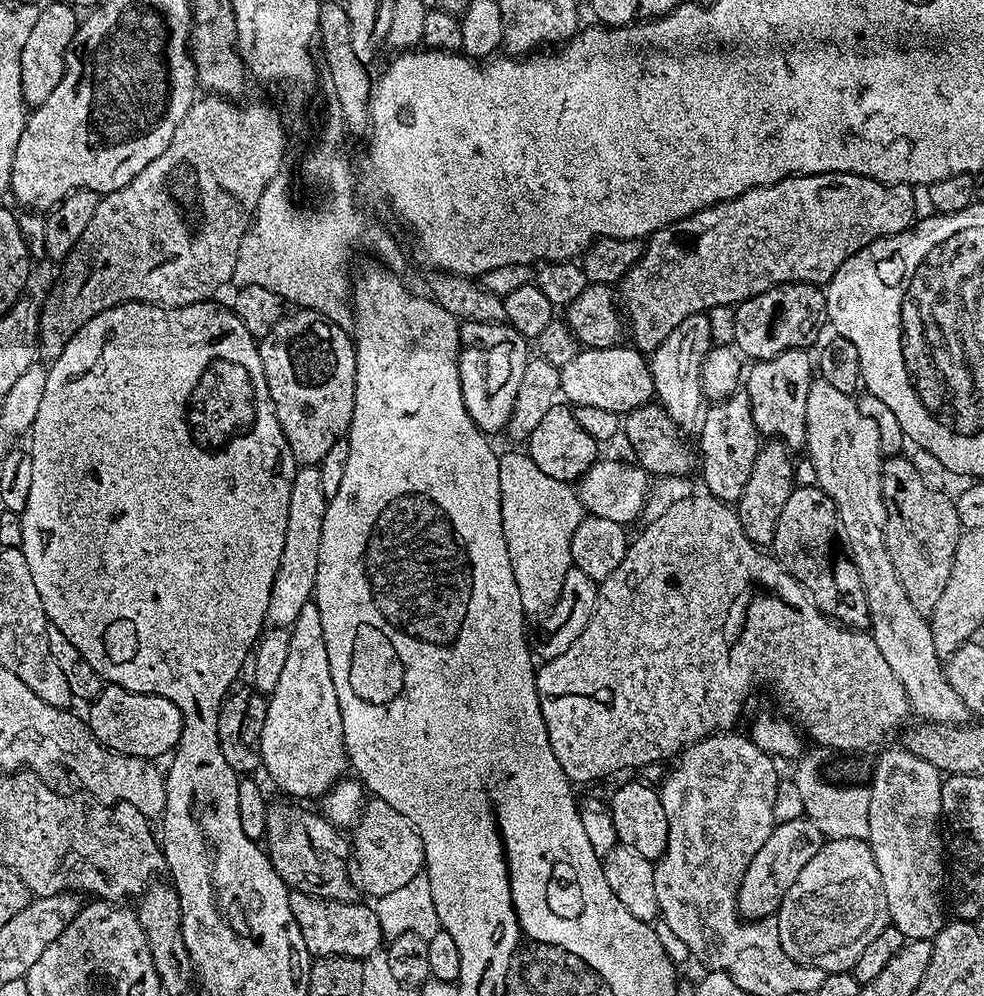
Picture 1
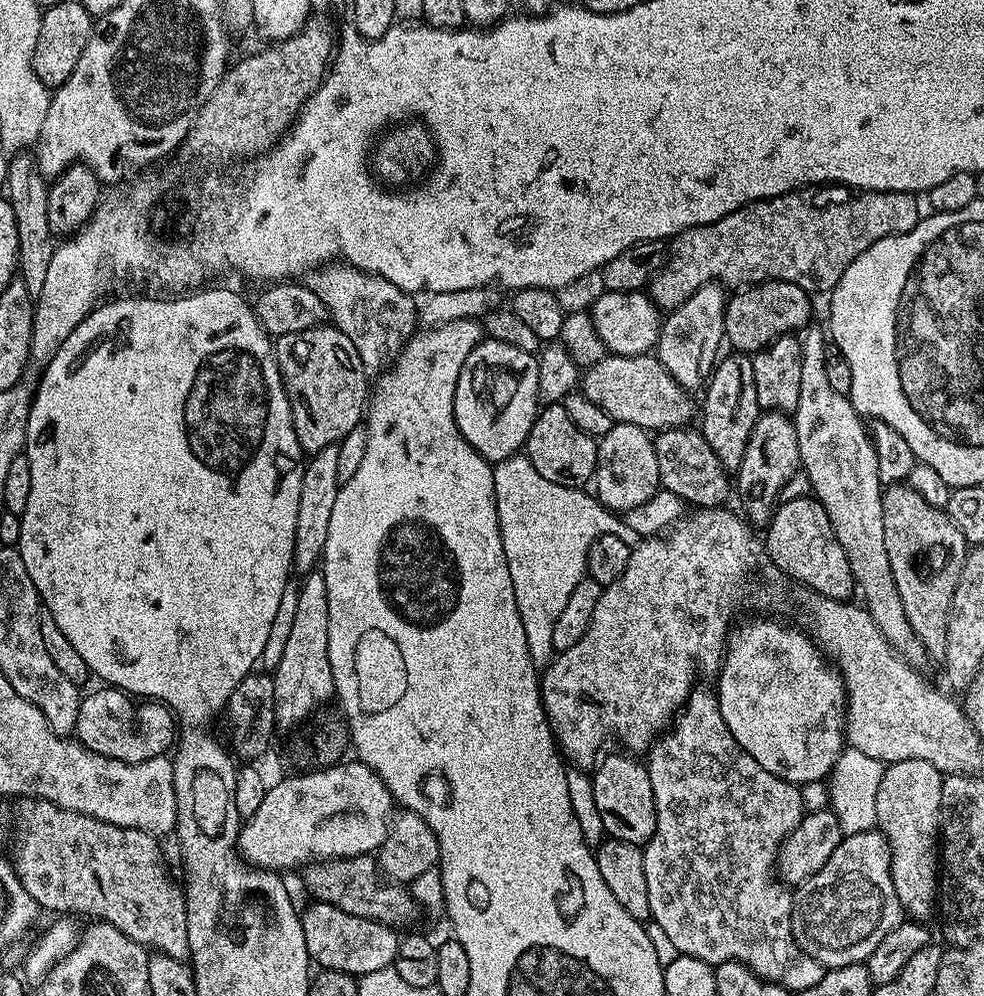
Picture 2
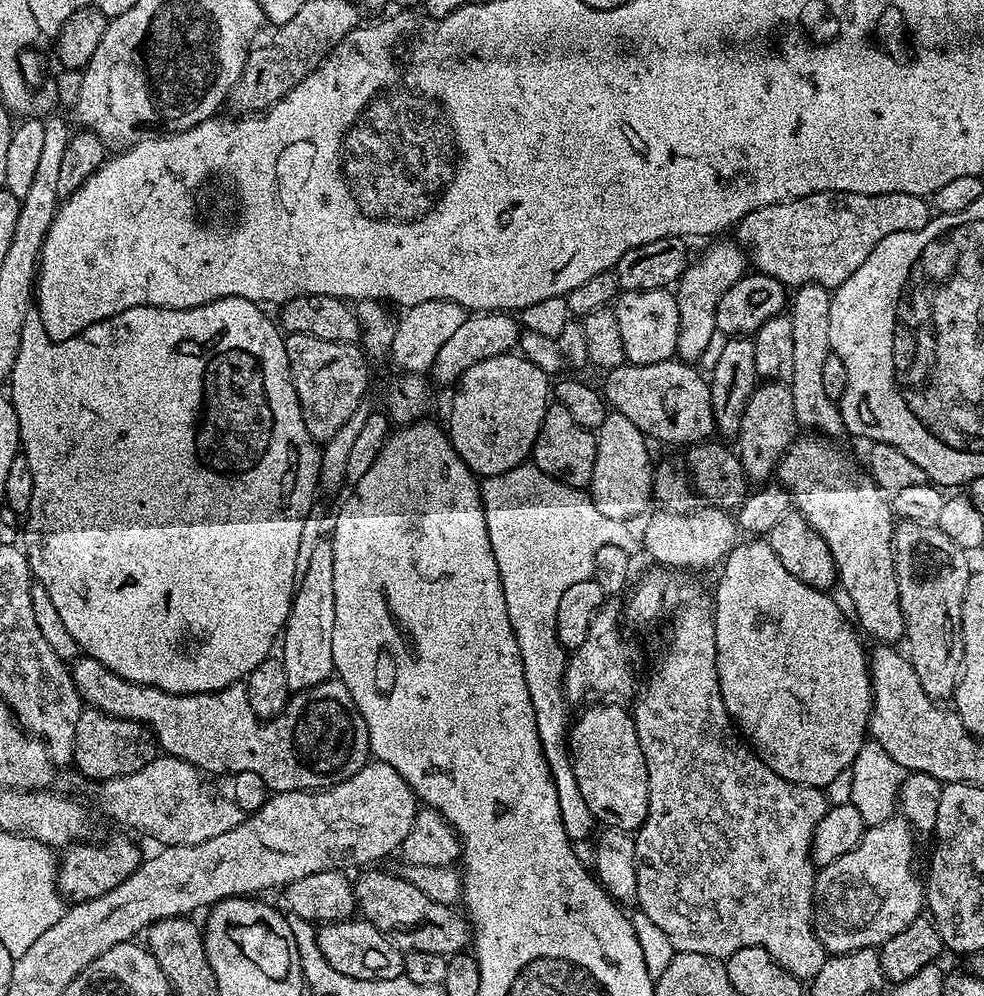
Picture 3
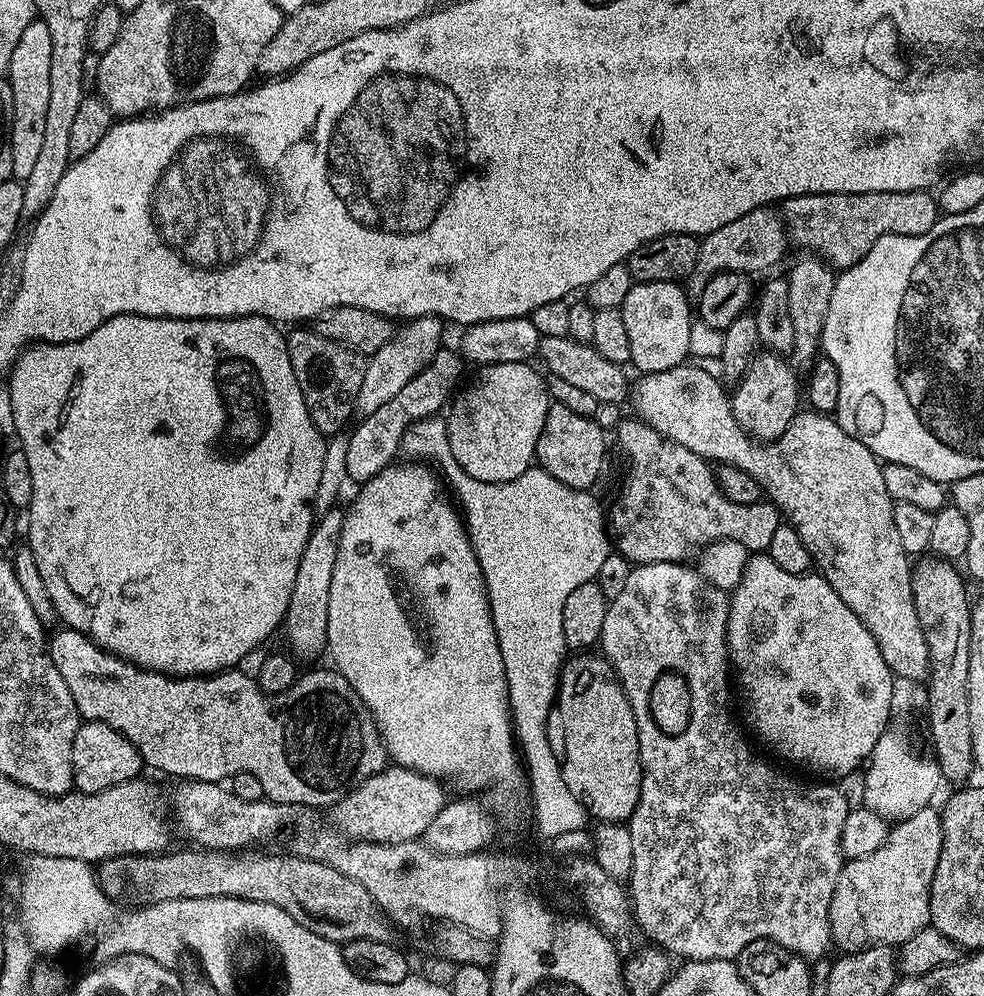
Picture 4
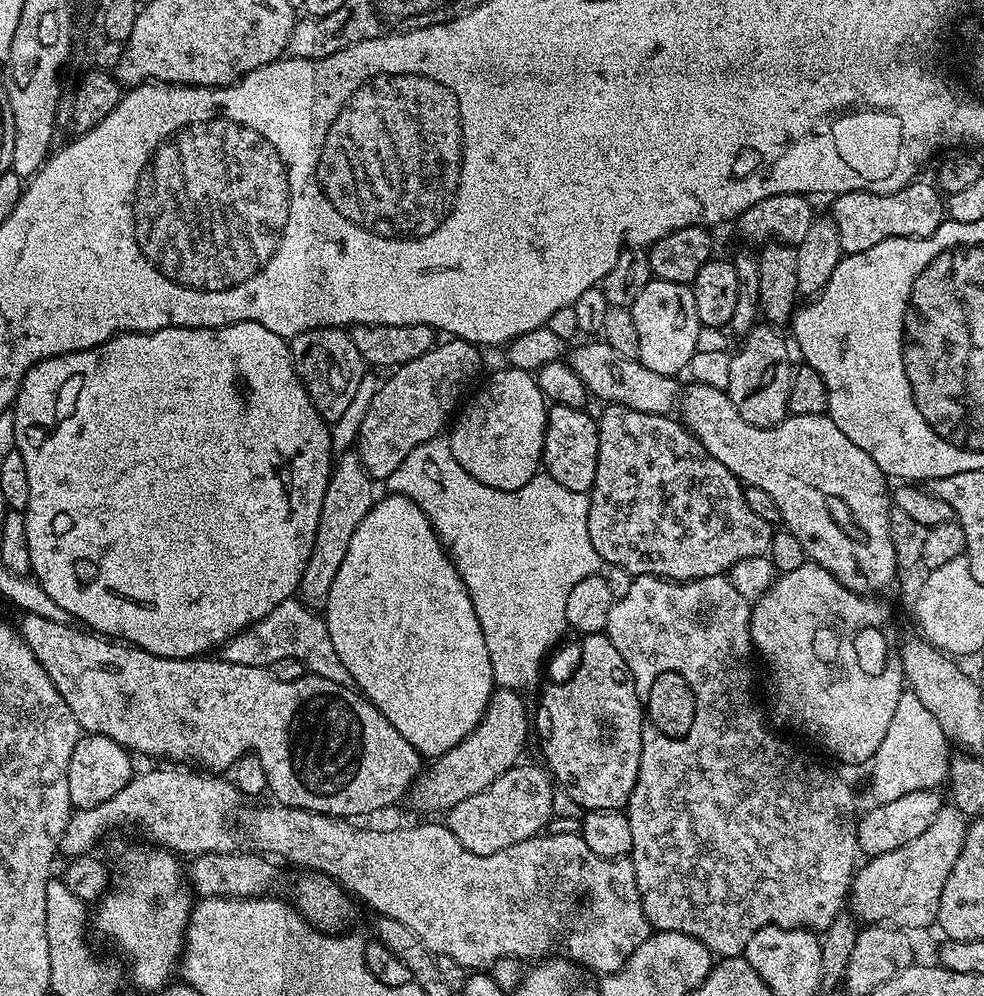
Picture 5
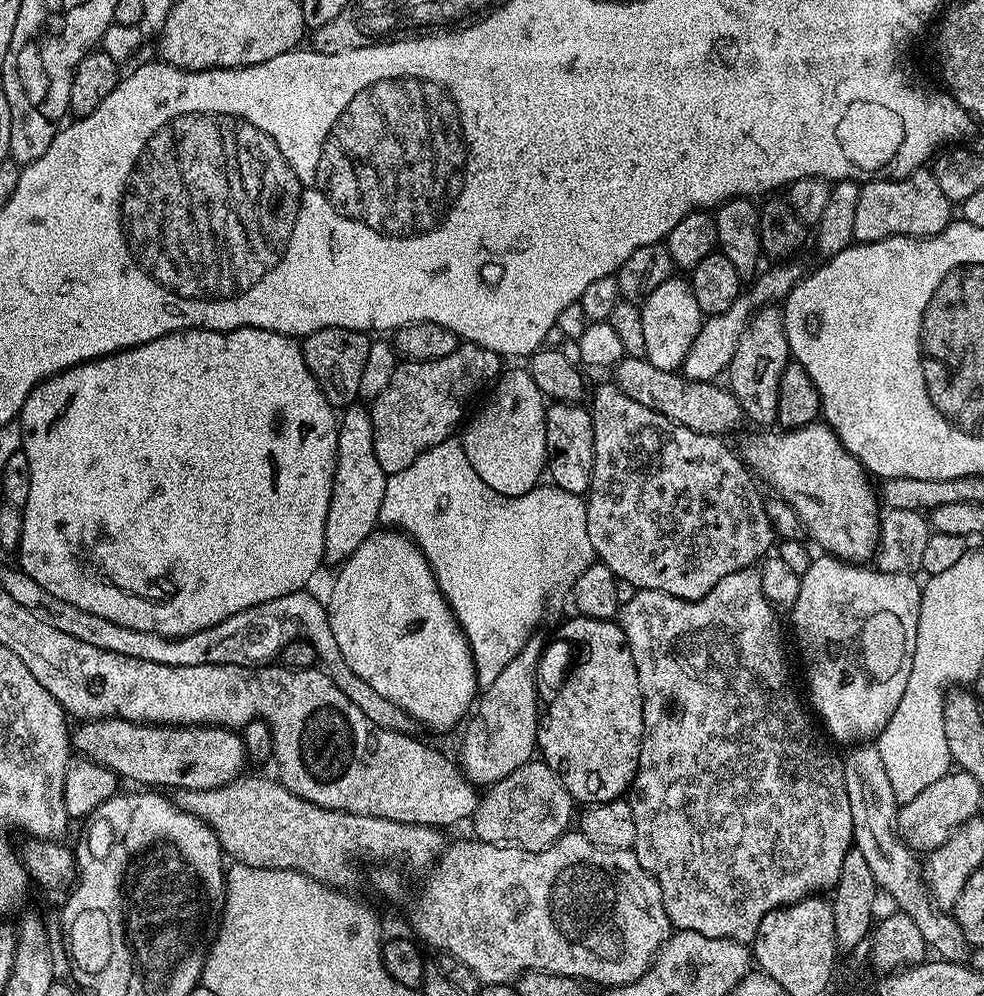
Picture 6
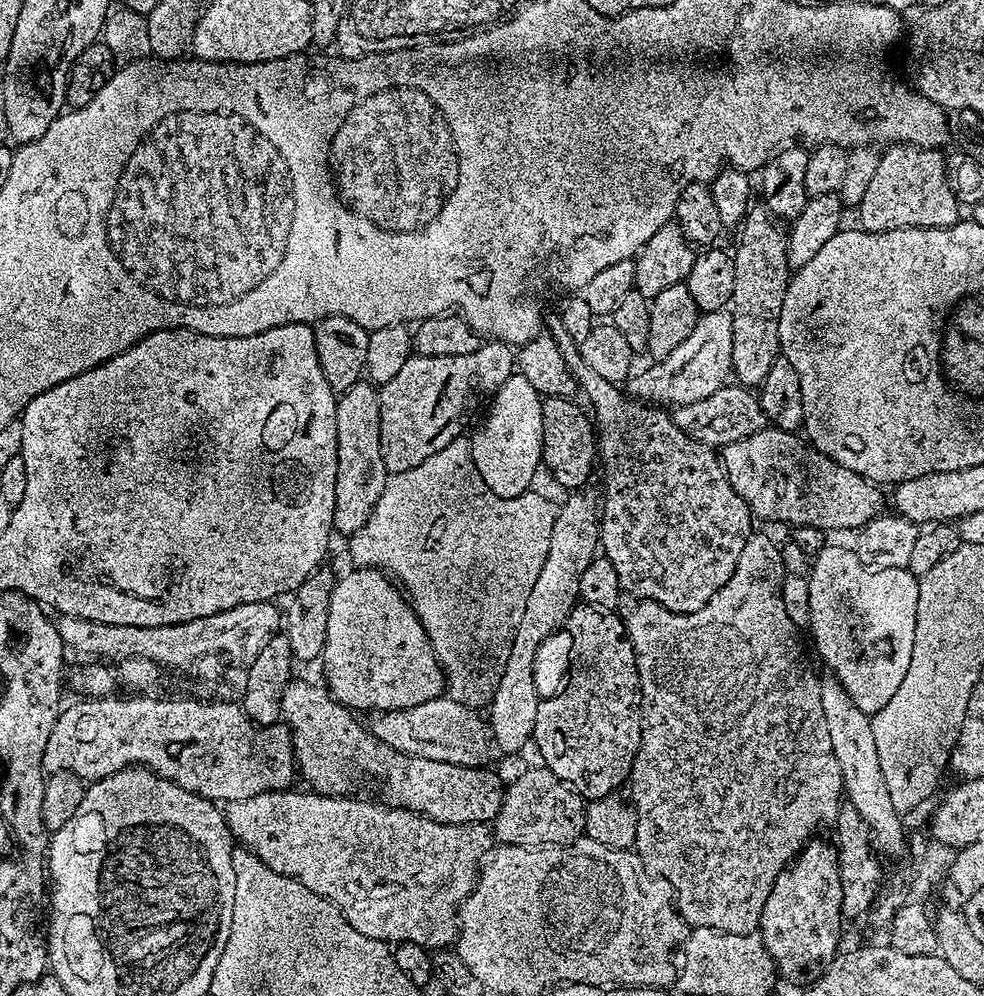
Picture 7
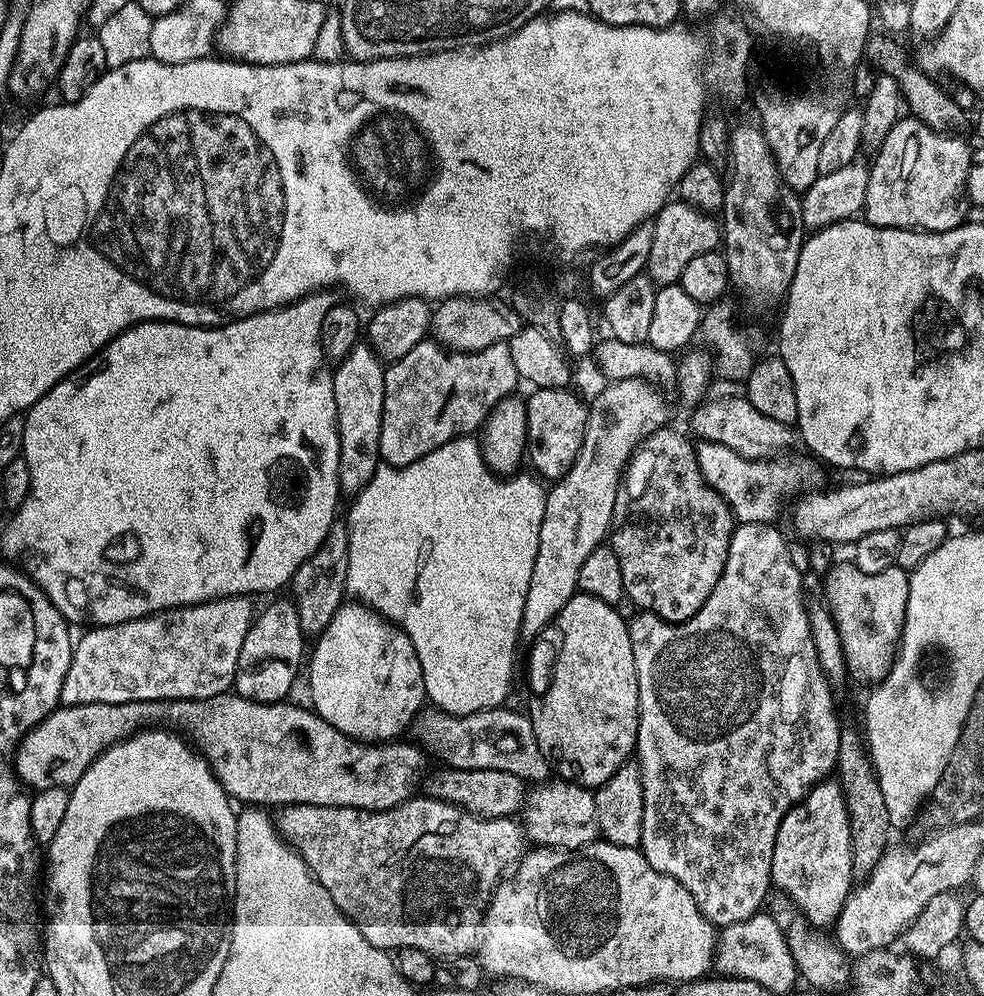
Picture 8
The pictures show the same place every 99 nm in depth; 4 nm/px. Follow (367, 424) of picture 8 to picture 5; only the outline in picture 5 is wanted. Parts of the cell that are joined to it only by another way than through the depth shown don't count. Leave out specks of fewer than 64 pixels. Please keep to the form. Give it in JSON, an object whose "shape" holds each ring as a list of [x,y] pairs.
{"shape":[[[359,451],[339,453],[326,486],[326,494],[322,498],[322,514],[318,518],[318,530],[314,534],[314,550],[300,579],[298,596],[305,604],[320,606],[327,601],[330,586],[334,586],[334,578],[338,575],[338,566],[342,566],[342,558],[346,558],[346,550],[350,550],[350,538],[354,530],[358,530],[358,522],[366,518],[373,506],[372,487],[374,481],[364,469]]]}

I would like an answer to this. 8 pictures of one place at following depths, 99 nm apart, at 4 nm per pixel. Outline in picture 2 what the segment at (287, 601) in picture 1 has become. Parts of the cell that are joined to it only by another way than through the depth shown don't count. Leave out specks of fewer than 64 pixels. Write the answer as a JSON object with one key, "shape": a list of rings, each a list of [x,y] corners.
{"shape":[[[331,444],[307,457],[302,474],[302,494],[298,497],[298,518],[294,538],[292,567],[297,573],[307,574],[321,563],[326,534],[330,534],[330,514],[340,493],[338,478],[338,447]]]}

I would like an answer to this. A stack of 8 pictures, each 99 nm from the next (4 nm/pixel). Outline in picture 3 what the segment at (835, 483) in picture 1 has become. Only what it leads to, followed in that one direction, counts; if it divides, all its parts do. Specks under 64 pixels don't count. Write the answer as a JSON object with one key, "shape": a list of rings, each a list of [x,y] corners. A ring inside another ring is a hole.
{"shape":[[[816,284],[799,285],[790,300],[788,315],[790,327],[794,333],[794,374],[790,381],[797,425],[806,427],[813,433],[825,438],[837,438],[845,435],[846,429],[840,417],[837,401],[826,394],[822,386],[822,366],[826,358],[832,355],[830,346],[830,302],[829,289]],[[795,292],[797,292],[795,294]]]}

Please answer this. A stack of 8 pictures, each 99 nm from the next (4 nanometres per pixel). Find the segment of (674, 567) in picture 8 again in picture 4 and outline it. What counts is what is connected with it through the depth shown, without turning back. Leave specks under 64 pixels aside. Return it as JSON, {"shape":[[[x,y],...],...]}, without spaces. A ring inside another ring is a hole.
{"shape":[[[639,418],[621,419],[614,429],[616,444],[628,463],[620,497],[612,504],[606,520],[614,537],[614,548],[633,565],[691,561],[691,556],[716,540],[740,542],[749,553],[763,553],[782,522],[775,504],[730,502],[720,489],[713,465],[694,450],[678,446]],[[713,468],[713,472],[712,472]]]}

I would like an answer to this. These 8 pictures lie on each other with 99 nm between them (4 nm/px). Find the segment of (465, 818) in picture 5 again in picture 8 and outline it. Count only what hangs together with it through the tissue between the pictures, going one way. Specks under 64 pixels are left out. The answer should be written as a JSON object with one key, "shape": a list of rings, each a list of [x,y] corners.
{"shape":[[[544,782],[527,793],[522,809],[524,835],[533,845],[557,850],[583,850],[595,845],[600,827],[596,821],[596,797],[589,789],[571,782]]]}

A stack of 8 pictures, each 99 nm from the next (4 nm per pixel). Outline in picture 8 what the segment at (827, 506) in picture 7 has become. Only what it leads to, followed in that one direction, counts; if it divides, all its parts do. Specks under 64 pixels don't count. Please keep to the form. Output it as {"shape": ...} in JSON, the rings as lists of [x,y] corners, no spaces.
{"shape":[[[709,440],[697,441],[694,449],[704,481],[727,501],[733,519],[737,523],[773,523],[777,519],[775,516],[779,514],[784,500],[791,501],[799,497],[809,487],[807,484],[812,480],[813,461],[807,455],[796,456],[793,460],[784,460],[788,458],[748,460],[728,446]]]}

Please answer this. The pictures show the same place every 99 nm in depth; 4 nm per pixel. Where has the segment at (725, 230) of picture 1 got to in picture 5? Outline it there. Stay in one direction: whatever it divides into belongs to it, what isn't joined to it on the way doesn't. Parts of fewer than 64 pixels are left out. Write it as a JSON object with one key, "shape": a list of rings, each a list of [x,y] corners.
{"shape":[[[913,182],[896,192],[841,192],[831,201],[830,217],[836,224],[838,237],[841,238],[841,250],[844,254],[870,250],[870,246],[878,246],[878,242],[889,240],[895,236],[911,236],[919,238],[934,234],[938,226],[946,219],[946,204],[941,193],[931,183]]]}

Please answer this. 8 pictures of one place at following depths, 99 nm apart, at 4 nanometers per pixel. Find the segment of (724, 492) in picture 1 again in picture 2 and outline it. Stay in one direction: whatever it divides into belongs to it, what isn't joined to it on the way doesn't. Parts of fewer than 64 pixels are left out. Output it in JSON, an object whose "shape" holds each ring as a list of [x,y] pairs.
{"shape":[[[733,351],[732,356],[727,354],[719,357],[718,363],[713,367],[711,376],[706,381],[703,389],[704,413],[700,416],[698,431],[704,435],[706,442],[710,442],[710,450],[718,456],[718,462],[727,468],[729,473],[736,473],[742,466],[742,454],[746,454],[746,442],[750,438],[750,430],[754,430],[754,422],[761,414],[760,403],[758,402],[758,390],[754,390],[754,366],[752,356]]]}

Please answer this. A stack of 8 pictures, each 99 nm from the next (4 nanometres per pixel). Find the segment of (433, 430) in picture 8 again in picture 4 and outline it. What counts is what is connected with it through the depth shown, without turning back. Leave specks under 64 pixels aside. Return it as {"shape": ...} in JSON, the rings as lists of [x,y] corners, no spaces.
{"shape":[[[448,346],[441,347],[430,363],[421,372],[414,374],[414,378],[410,378],[406,386],[402,386],[400,393],[390,398],[390,402],[378,406],[374,414],[363,417],[359,421],[361,424],[353,431],[351,429],[349,435],[346,457],[348,480],[352,482],[357,480],[357,485],[362,486],[370,478],[386,470],[388,465],[401,455],[400,443],[408,427],[415,420],[437,415],[453,399],[457,391],[456,383],[459,382],[464,368],[466,369],[466,364],[459,351],[451,352]]]}

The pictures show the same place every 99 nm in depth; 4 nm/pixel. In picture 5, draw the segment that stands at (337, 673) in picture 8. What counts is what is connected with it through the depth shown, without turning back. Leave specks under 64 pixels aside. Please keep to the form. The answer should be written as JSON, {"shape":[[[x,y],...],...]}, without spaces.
{"shape":[[[395,494],[385,495],[385,500],[377,499],[371,510],[358,522],[358,530],[350,538],[350,550],[346,550],[346,558],[342,558],[342,566],[338,566],[338,575],[334,578],[334,586],[330,586],[330,594],[326,601],[326,619],[330,630],[330,642],[334,642],[334,650],[338,650],[338,658],[350,670],[352,684],[374,705],[380,713],[414,746],[421,757],[439,758],[458,742],[462,742],[478,726],[484,717],[486,706],[494,691],[492,679],[492,663],[486,650],[486,638],[482,634],[482,626],[478,622],[478,614],[474,610],[474,602],[458,574],[456,565],[452,563],[447,547],[441,544],[440,536],[428,521],[428,515],[410,498]]]}

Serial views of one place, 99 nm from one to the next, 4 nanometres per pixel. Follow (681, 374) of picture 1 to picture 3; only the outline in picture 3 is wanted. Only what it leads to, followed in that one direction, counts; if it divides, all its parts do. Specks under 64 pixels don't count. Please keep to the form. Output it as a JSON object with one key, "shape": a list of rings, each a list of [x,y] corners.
{"shape":[[[724,240],[721,244],[706,249],[697,260],[695,257],[674,285],[674,295],[678,302],[678,346],[676,347],[676,356],[685,362],[696,362],[696,359],[711,346],[712,339],[717,339],[716,311],[718,310],[718,298],[722,298],[722,294],[726,294],[726,290],[730,290],[730,286],[734,286],[734,282],[741,280],[749,271],[750,257],[747,251],[739,243],[729,240]]]}

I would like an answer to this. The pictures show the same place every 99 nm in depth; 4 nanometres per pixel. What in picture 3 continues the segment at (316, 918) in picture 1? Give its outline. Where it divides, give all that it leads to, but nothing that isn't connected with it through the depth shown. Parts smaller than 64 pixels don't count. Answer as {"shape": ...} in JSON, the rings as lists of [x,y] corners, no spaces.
{"shape":[[[363,918],[321,923],[316,928],[316,945],[322,950],[326,962],[330,962],[334,970],[338,970],[338,974],[346,974],[355,980],[393,980],[404,975],[404,953],[392,941],[387,940],[371,922]]]}

